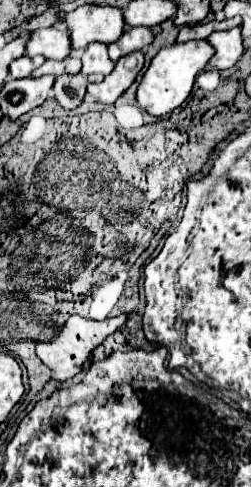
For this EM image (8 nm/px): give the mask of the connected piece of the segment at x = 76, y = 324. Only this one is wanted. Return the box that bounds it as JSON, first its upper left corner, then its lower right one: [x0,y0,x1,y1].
[37,314,129,382]

